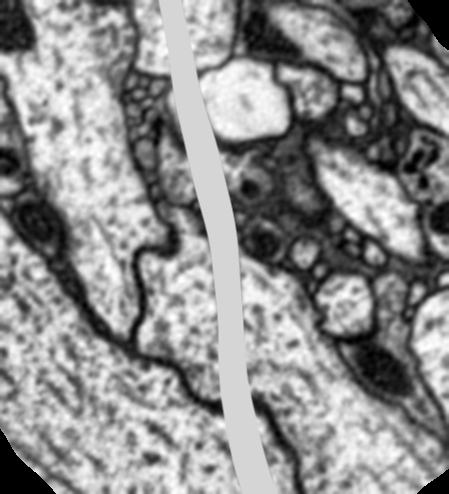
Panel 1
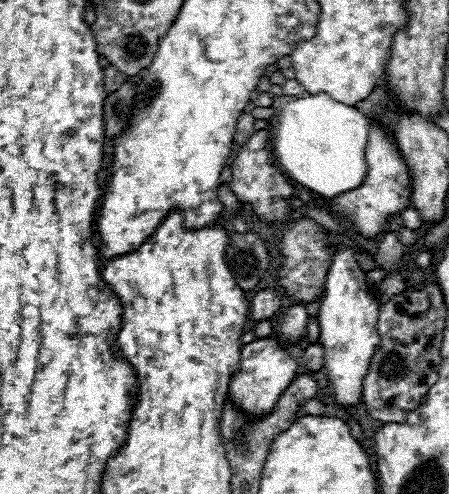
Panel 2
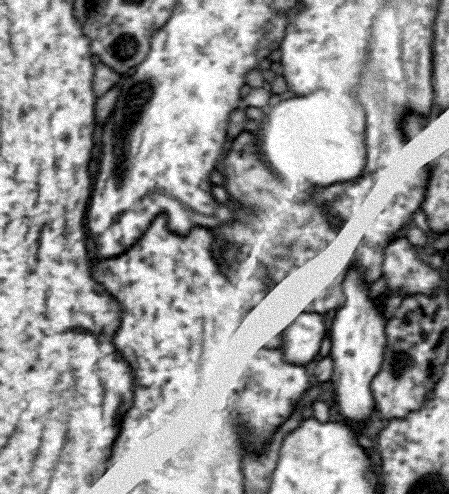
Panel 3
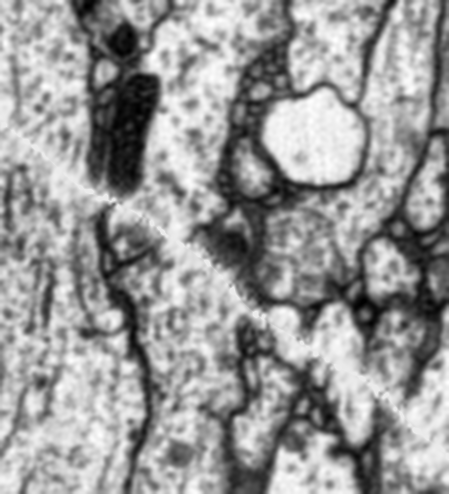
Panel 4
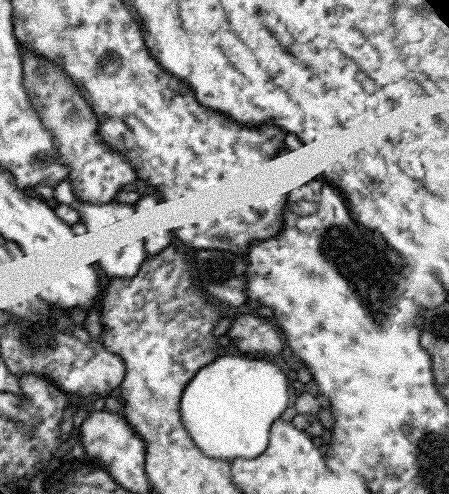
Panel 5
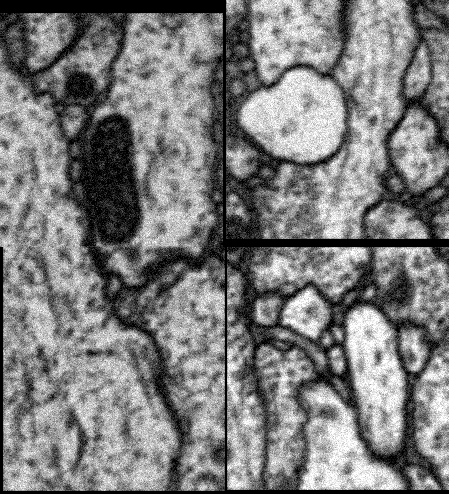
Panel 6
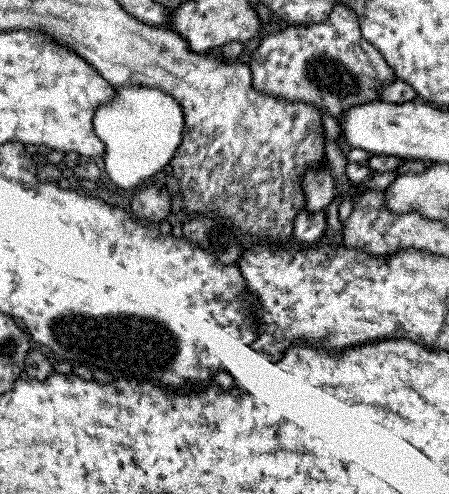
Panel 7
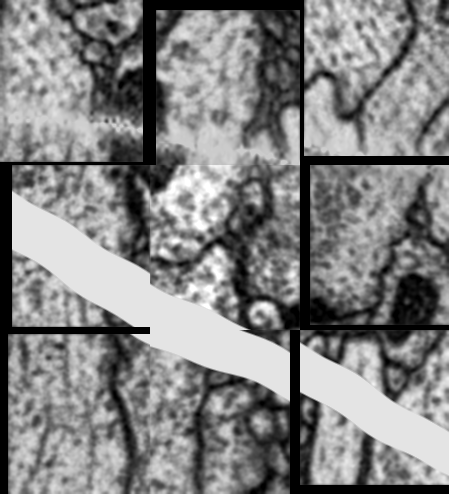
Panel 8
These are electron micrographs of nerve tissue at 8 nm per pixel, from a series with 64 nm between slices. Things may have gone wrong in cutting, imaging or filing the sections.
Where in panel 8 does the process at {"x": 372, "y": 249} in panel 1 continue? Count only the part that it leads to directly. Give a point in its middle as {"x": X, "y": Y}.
{"x": 307, "y": 404}

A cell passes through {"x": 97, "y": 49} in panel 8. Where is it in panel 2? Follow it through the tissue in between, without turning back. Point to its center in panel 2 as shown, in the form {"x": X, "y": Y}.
{"x": 113, "y": 80}

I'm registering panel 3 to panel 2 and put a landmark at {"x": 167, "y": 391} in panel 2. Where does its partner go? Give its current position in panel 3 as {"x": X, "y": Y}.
{"x": 158, "y": 391}

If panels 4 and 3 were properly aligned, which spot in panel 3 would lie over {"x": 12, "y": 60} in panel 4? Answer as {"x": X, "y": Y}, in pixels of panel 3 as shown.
{"x": 11, "y": 66}

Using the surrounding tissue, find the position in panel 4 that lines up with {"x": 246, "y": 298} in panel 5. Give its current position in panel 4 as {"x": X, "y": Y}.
{"x": 229, "y": 202}

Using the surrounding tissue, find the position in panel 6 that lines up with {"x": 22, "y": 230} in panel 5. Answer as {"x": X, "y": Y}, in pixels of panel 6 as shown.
{"x": 385, "y": 360}

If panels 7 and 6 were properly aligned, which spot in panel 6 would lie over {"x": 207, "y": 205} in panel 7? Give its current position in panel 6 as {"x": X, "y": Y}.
{"x": 258, "y": 209}

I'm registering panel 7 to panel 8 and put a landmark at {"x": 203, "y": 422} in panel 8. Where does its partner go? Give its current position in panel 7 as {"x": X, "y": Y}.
{"x": 384, "y": 254}

